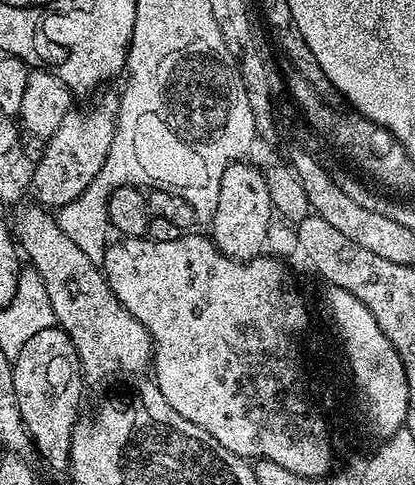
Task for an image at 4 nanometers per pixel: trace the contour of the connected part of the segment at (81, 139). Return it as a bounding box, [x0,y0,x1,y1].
[31,108,114,208]

